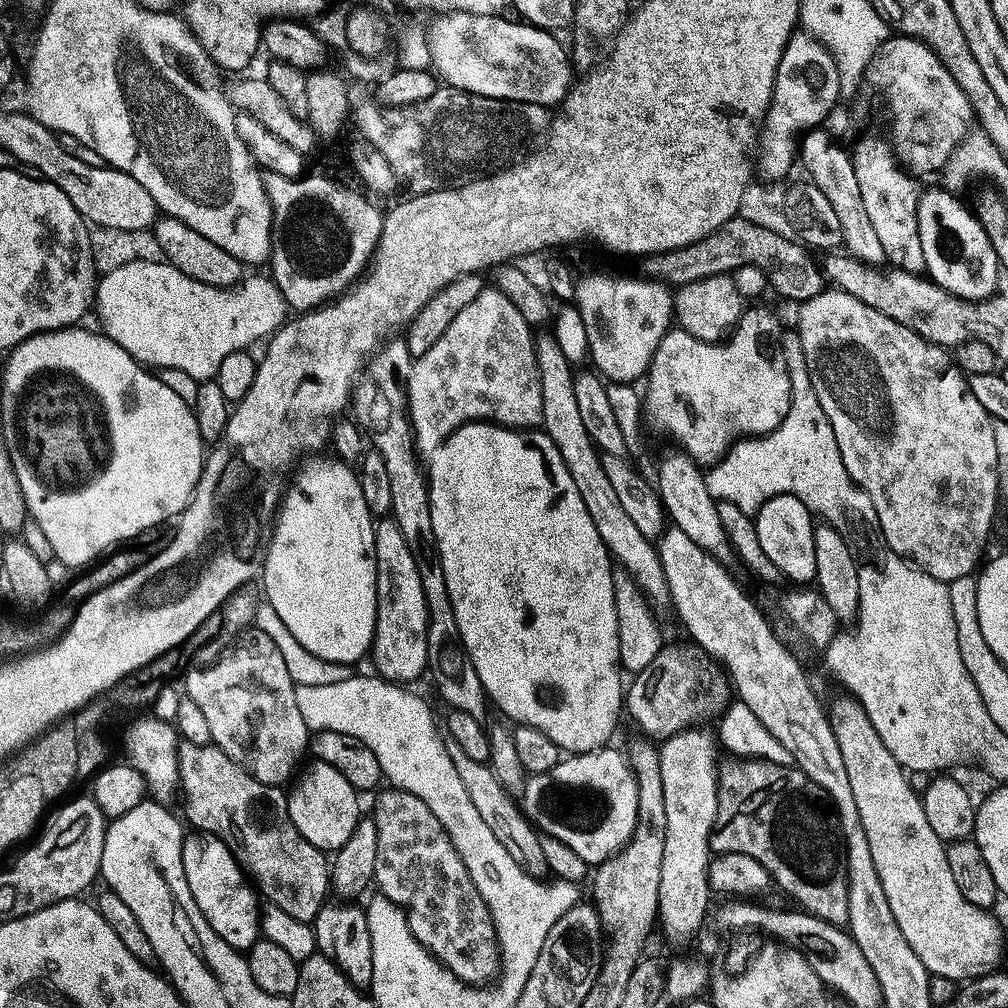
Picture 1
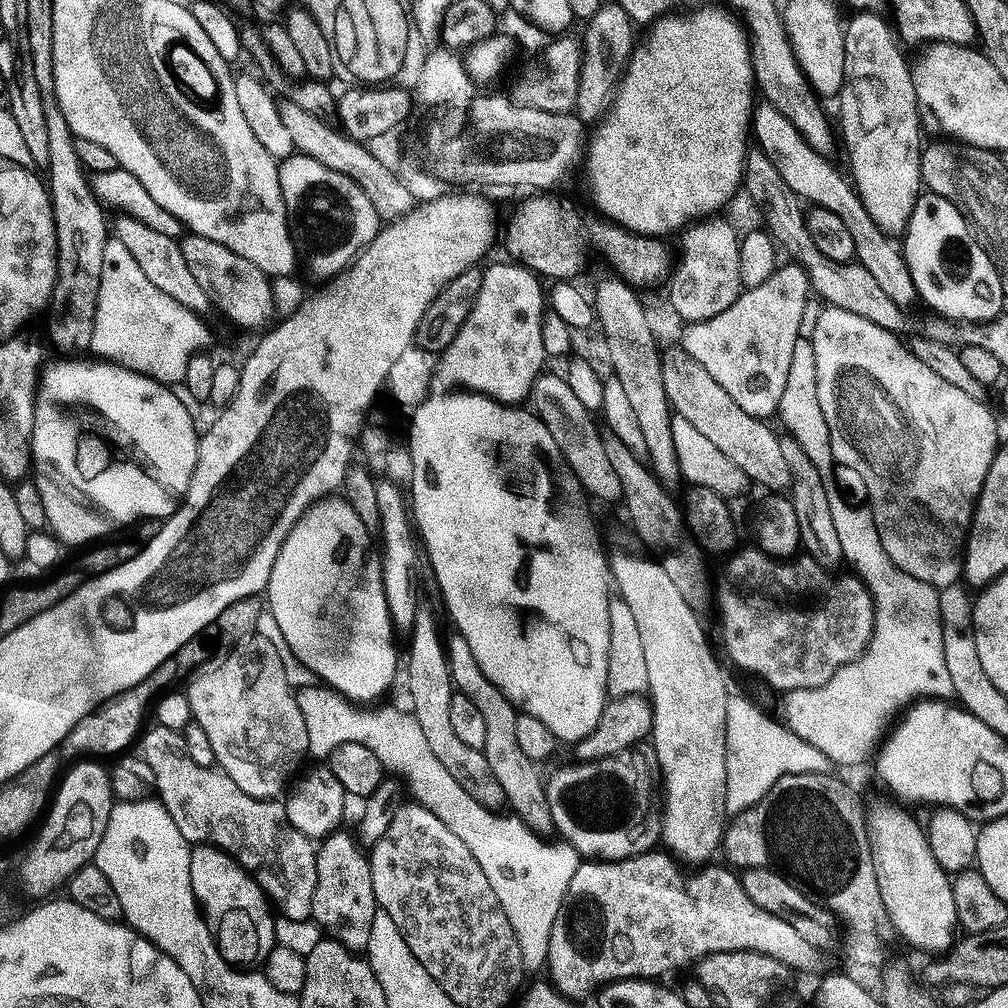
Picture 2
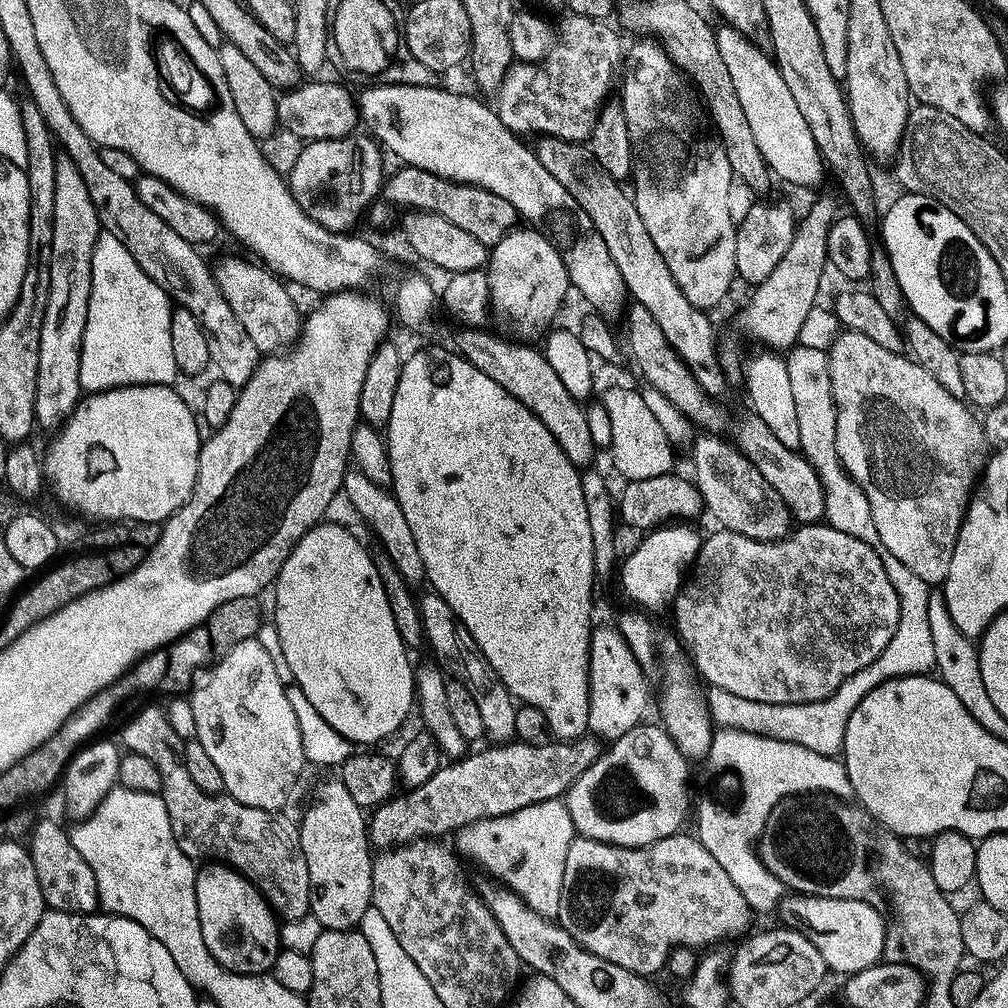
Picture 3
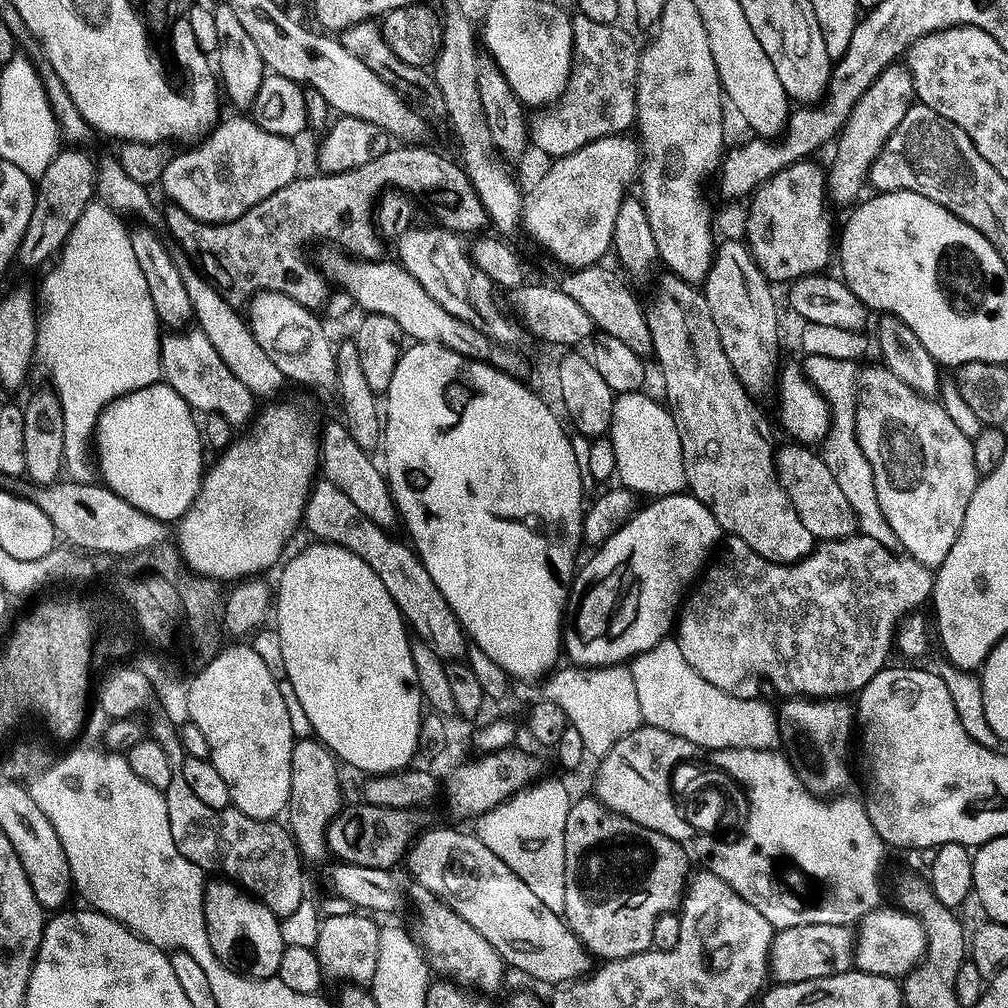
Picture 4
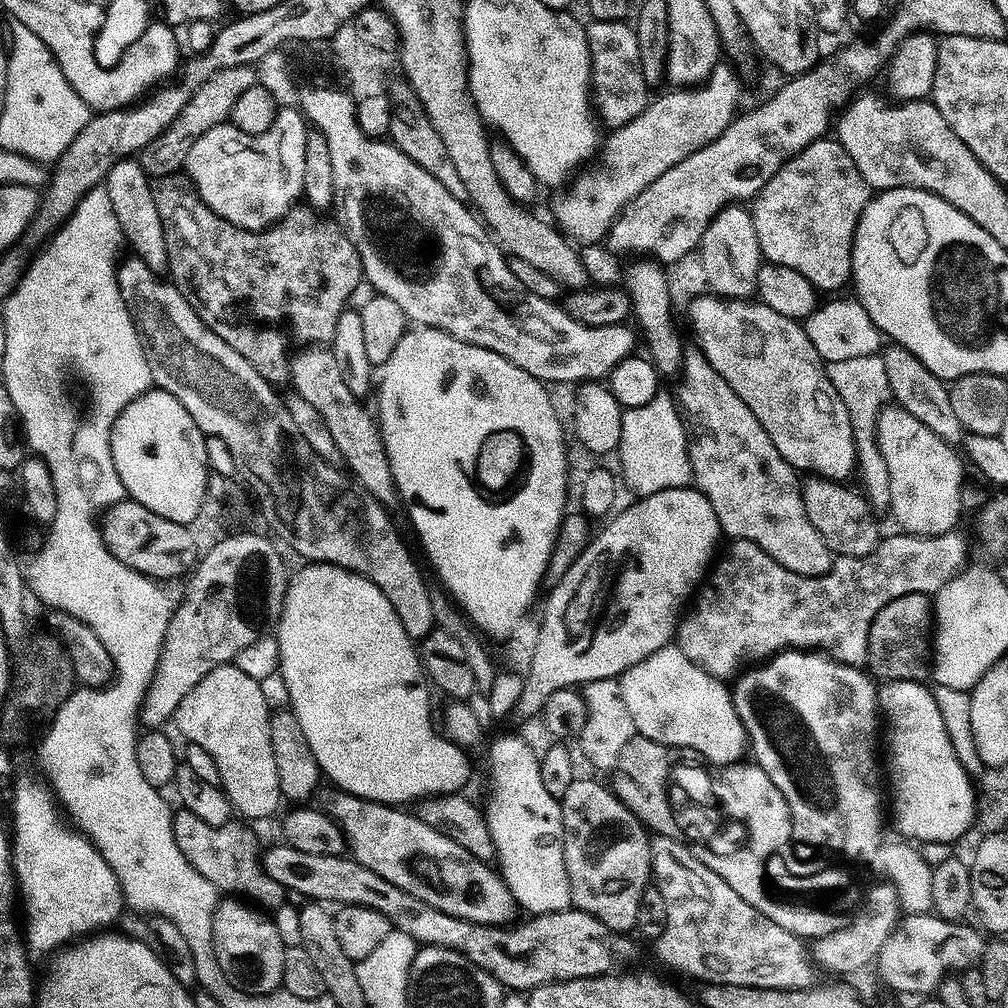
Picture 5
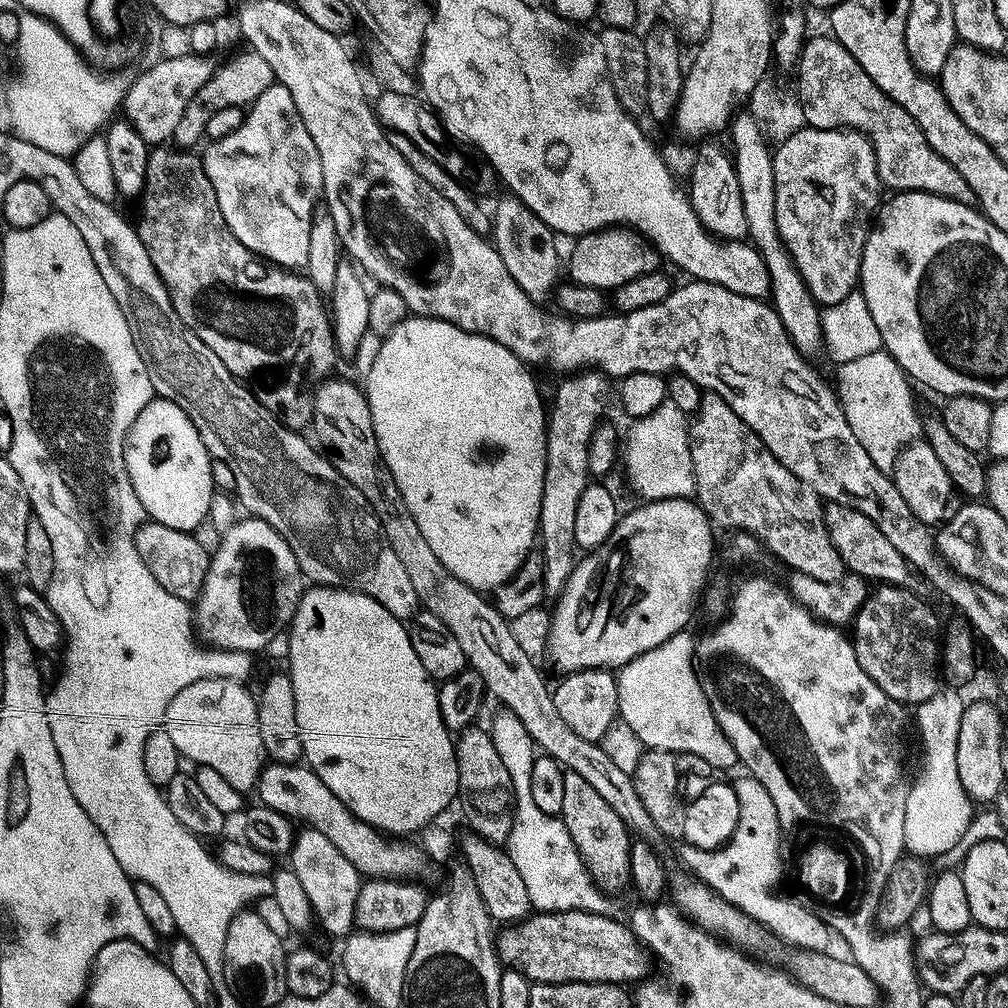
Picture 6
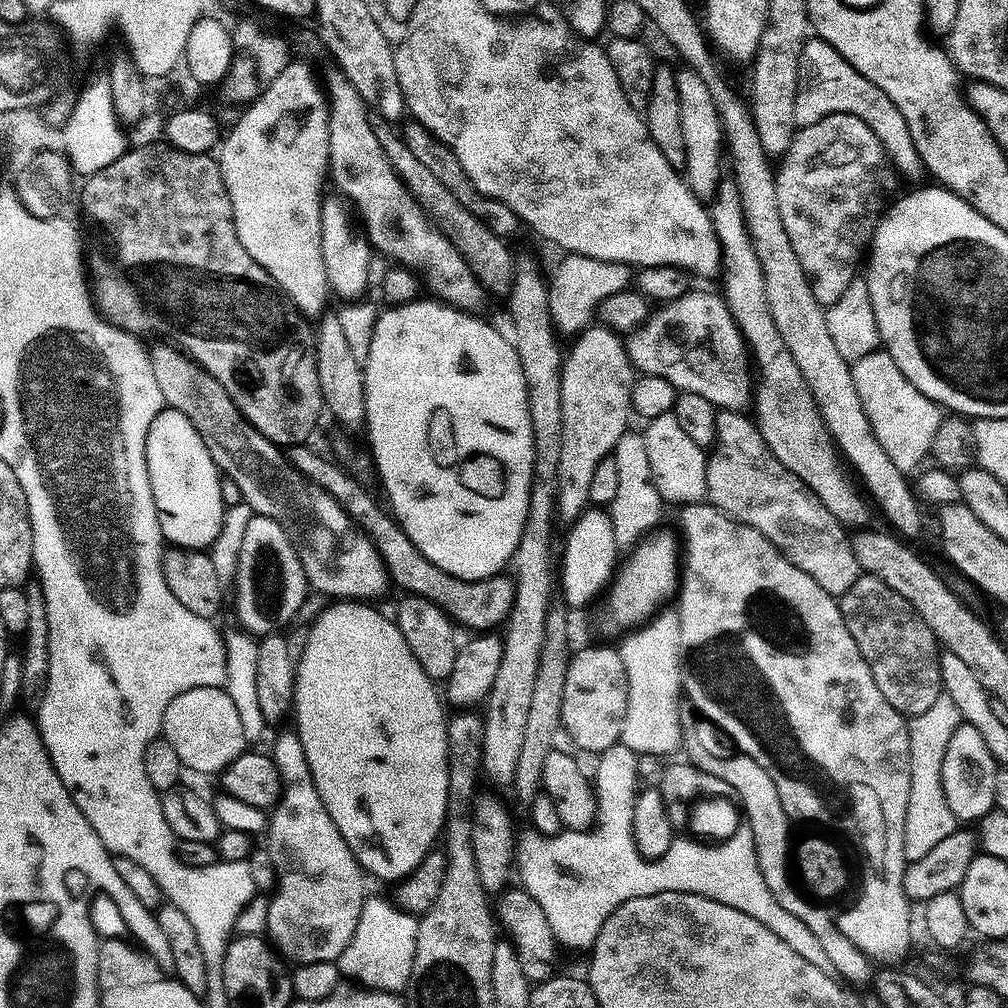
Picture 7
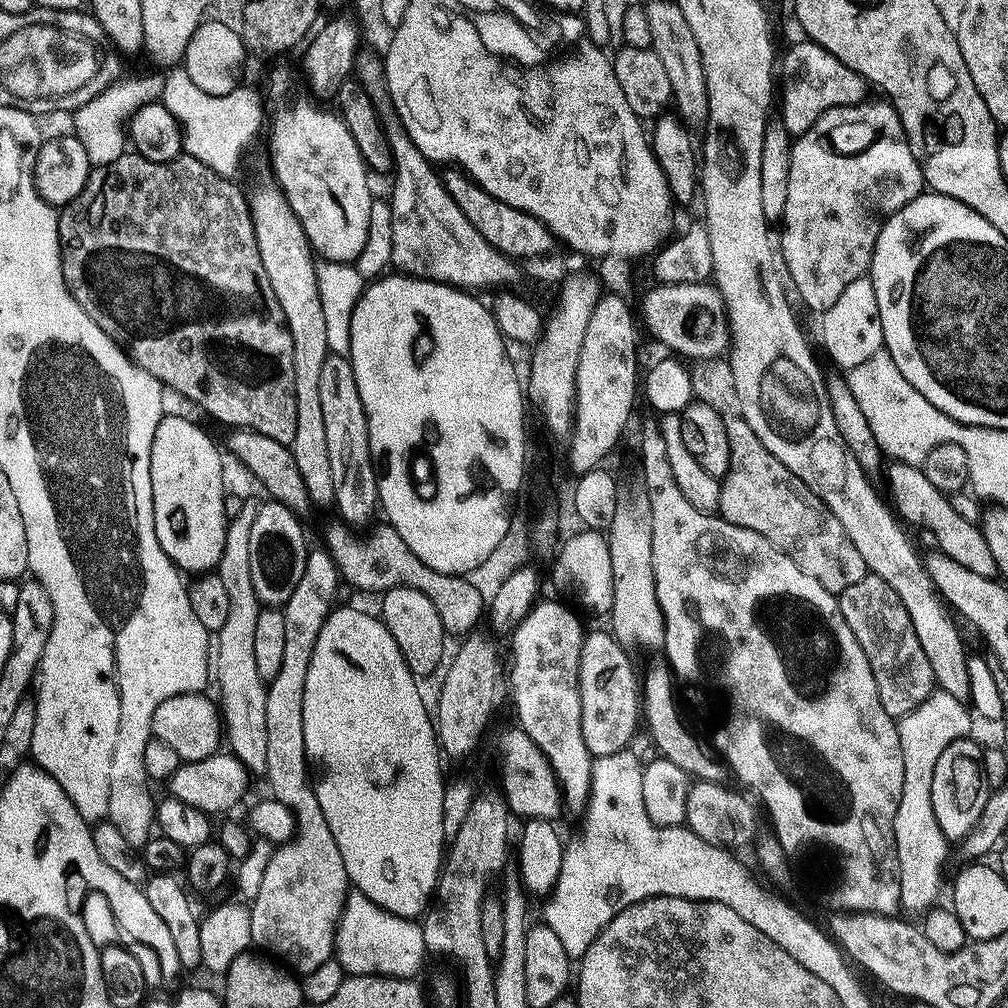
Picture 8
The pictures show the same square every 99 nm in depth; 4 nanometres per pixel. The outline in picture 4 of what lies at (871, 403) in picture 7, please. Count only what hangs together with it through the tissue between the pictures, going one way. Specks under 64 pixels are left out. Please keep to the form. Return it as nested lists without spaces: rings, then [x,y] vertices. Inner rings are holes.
[[[808,356],[805,361],[802,367],[808,380],[824,395],[826,402],[832,408],[832,428],[822,445],[824,460],[830,466],[830,470],[834,470],[834,478],[838,478],[838,486],[842,486],[846,498],[852,500],[852,508],[858,513],[859,531],[875,540],[891,537],[890,522],[886,522],[882,514],[882,506],[878,504],[878,494],[874,486],[874,474],[870,470],[870,462],[866,462],[862,454],[862,446],[856,437],[857,361],[818,358],[817,356]]]

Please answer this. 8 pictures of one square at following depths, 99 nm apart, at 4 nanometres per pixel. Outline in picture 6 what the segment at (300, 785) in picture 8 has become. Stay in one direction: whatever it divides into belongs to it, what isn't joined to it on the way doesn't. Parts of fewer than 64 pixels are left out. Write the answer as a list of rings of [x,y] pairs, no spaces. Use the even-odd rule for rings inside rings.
[[[305,827],[295,837],[295,844],[290,855],[290,871],[298,874],[306,898],[310,898],[312,910],[318,924],[321,924],[332,936],[347,937],[356,925],[356,907],[362,877],[354,862],[346,859],[346,854],[326,838],[317,828]]]

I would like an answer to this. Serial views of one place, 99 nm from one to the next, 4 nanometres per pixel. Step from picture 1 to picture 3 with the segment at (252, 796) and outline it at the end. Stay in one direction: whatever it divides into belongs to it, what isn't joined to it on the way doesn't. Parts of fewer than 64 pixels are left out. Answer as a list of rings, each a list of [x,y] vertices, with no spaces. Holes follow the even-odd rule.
[[[163,707],[142,709],[125,726],[124,744],[123,747],[128,752],[142,754],[142,758],[150,758],[150,762],[158,766],[158,772],[162,774],[164,805],[170,814],[170,826],[174,830],[174,838],[179,842],[182,854],[186,854],[194,862],[223,862],[228,867],[235,868],[263,894],[281,921],[287,922],[312,915],[310,870],[306,867],[306,854],[302,854],[300,826],[295,819],[292,821],[284,812],[254,810],[254,806],[246,806],[227,794],[211,796],[200,790],[190,778],[190,770],[186,770],[182,741],[178,734],[174,734],[170,718]]]

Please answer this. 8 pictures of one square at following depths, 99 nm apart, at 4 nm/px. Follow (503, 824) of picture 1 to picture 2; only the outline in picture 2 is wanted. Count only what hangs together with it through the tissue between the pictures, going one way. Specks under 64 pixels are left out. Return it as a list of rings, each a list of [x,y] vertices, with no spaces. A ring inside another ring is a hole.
[[[422,602],[418,606],[418,618],[410,633],[412,645],[408,648],[408,656],[406,652],[408,692],[413,706],[410,710],[421,726],[422,734],[425,735],[434,758],[453,775],[454,780],[462,786],[462,790],[466,790],[483,808],[498,812],[507,805],[505,792],[500,782],[496,780],[483,752],[463,744],[463,741],[455,734],[451,723],[451,699],[455,696],[456,689],[452,683],[446,644],[443,638],[442,640],[440,638],[439,628],[435,610],[428,605],[428,602]]]

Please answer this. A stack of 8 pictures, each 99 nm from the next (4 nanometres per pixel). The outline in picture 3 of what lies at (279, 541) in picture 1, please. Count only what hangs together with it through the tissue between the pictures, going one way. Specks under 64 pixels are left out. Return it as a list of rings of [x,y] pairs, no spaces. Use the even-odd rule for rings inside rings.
[[[321,523],[306,533],[280,571],[280,578],[274,585],[274,623],[282,638],[282,650],[290,662],[295,687],[310,698],[314,710],[353,746],[380,744],[390,739],[414,712],[417,703],[414,663],[395,625],[371,551],[364,549],[346,529],[328,523]]]

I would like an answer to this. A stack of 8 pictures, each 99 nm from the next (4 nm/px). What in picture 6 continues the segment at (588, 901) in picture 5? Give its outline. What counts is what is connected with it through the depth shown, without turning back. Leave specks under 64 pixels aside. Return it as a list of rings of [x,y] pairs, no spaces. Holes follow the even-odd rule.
[[[565,771],[566,806],[564,807],[563,822],[566,830],[570,830],[570,838],[574,838],[574,846],[578,846],[580,857],[596,882],[596,887],[605,893],[613,894],[619,888],[629,887],[632,875],[632,845],[633,833],[614,814],[602,794],[586,782],[586,778],[578,778],[578,774]]]

